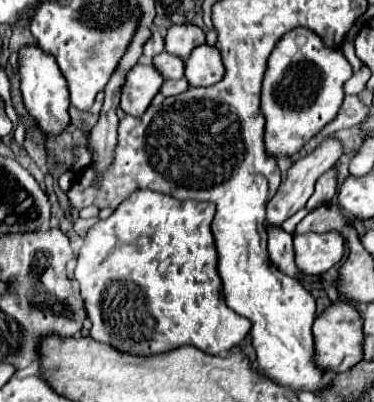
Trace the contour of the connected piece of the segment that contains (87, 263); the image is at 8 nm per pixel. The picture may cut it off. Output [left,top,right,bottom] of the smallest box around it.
[75,190,251,356]

